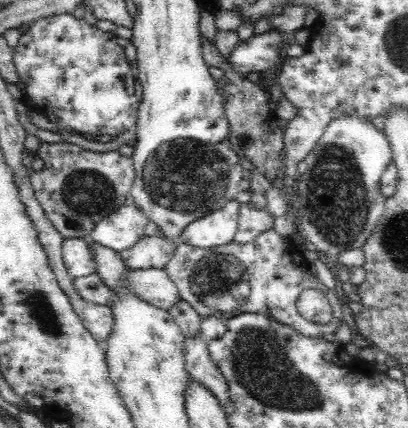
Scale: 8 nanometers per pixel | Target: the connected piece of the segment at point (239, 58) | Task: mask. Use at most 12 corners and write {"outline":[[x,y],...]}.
{"outline":[[278,29],[238,44],[226,60],[254,77],[281,57]]}

